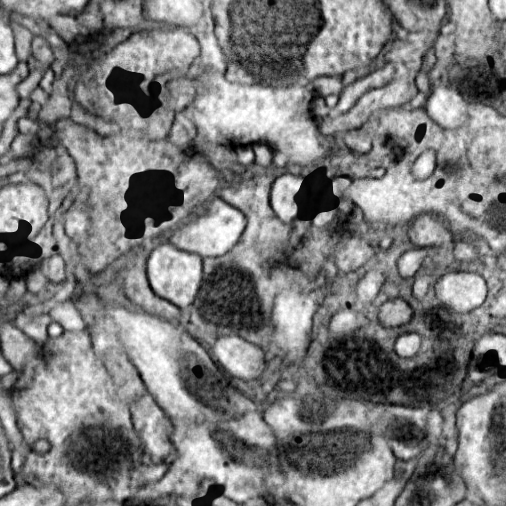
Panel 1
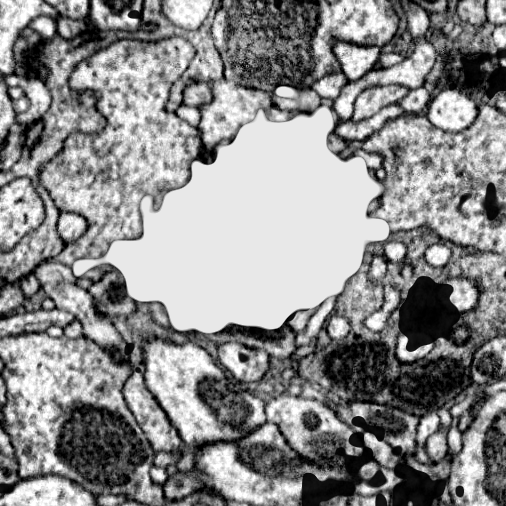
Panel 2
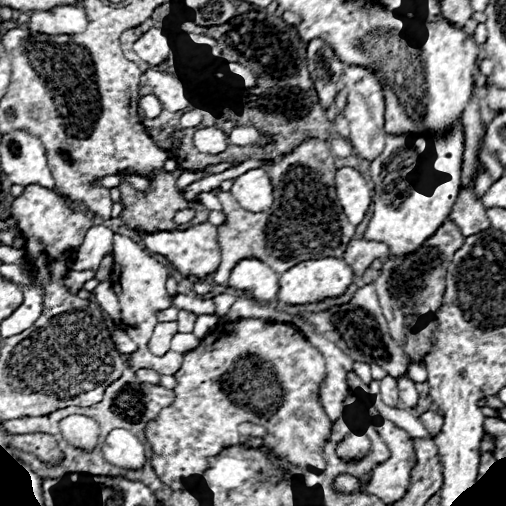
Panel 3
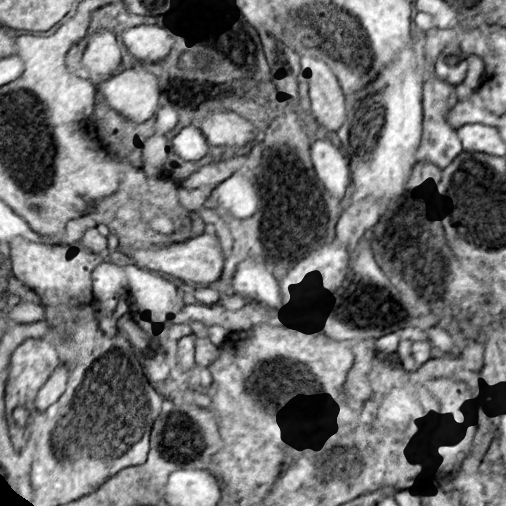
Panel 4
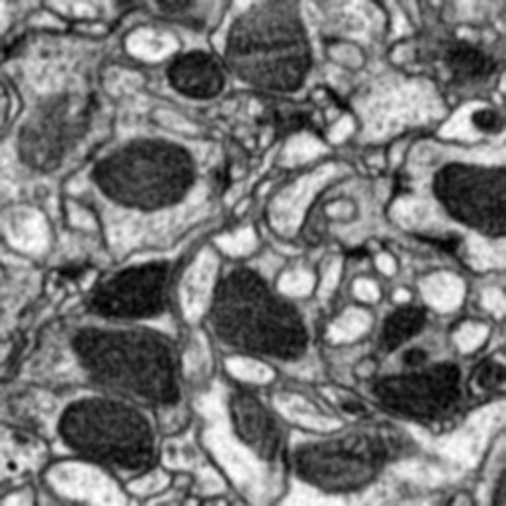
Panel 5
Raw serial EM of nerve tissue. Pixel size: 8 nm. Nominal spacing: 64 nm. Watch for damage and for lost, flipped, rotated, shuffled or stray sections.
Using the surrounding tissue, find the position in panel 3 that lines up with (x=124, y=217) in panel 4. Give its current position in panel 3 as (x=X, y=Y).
(x=137, y=186)

